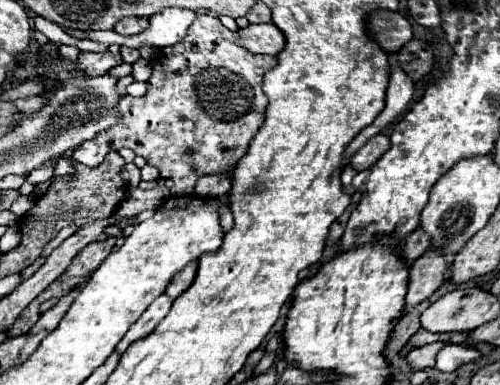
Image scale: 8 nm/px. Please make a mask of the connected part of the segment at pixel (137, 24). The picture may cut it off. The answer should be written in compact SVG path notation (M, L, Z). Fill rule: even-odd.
M121 18L113 30L125 36L133 36L139 34L143 28L147 28L147 18Z

